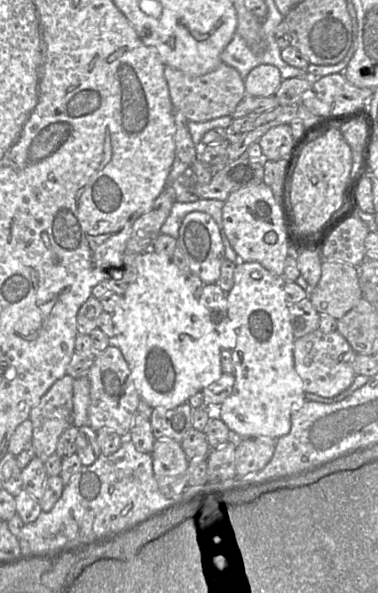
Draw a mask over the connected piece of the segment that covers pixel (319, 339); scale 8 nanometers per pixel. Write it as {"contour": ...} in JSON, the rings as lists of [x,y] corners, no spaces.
{"contour":[[[317,329],[294,341],[294,366],[306,393],[333,398],[346,390],[356,376],[353,362],[356,352],[338,332],[323,333]]]}

